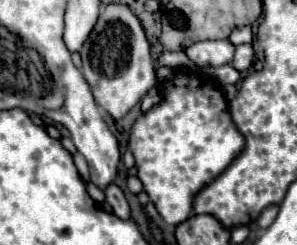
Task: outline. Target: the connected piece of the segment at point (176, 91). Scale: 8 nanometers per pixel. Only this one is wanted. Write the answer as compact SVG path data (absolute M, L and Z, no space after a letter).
M180 69L158 91L162 101L138 115L128 147L136 159L138 179L160 217L168 225L180 225L192 215L194 197L242 153L246 139L230 117L224 91L208 75Z

